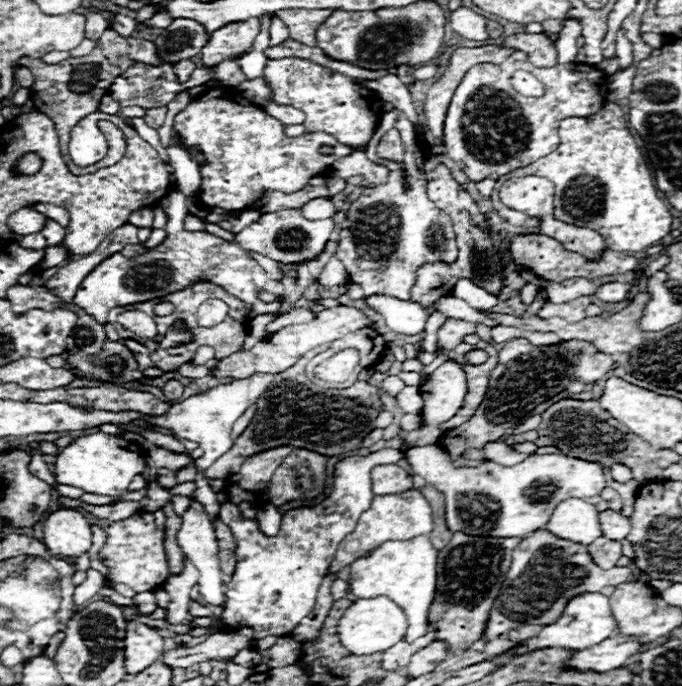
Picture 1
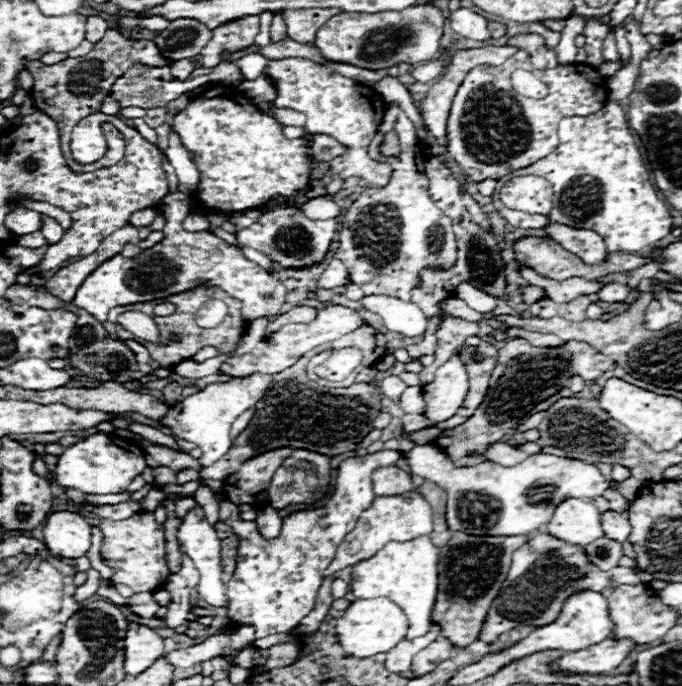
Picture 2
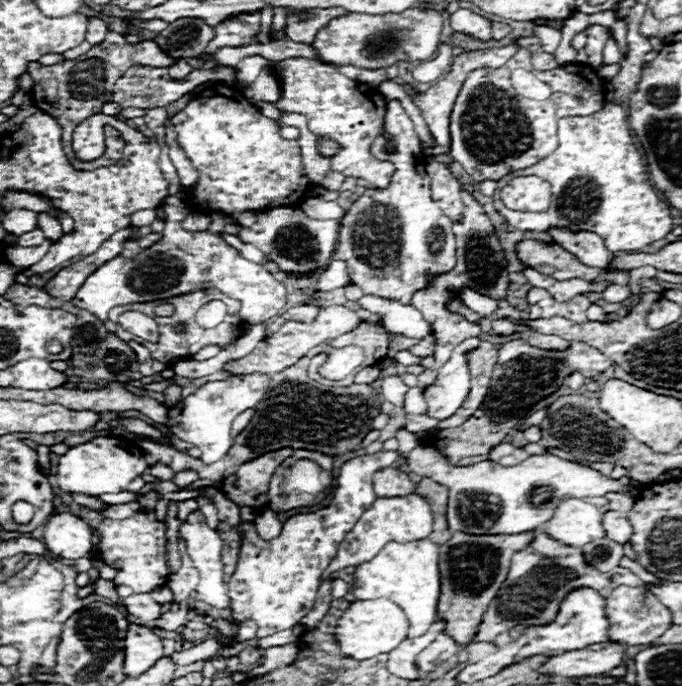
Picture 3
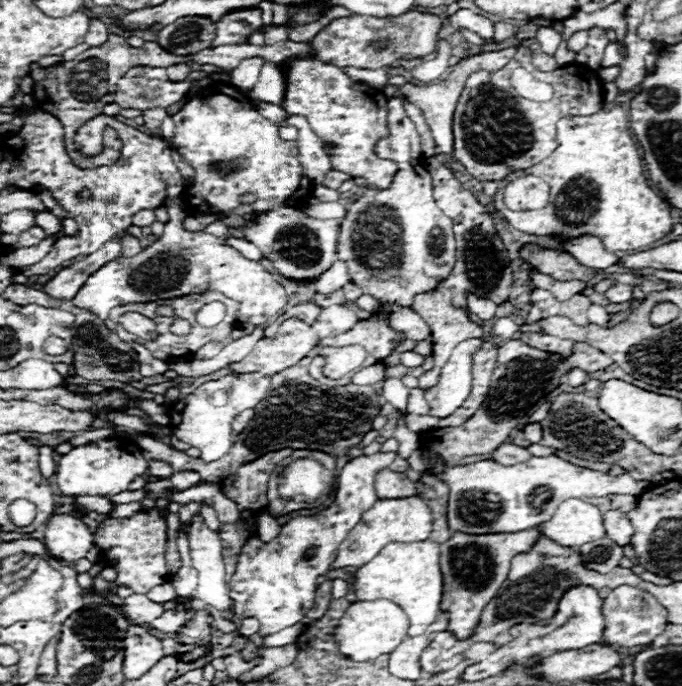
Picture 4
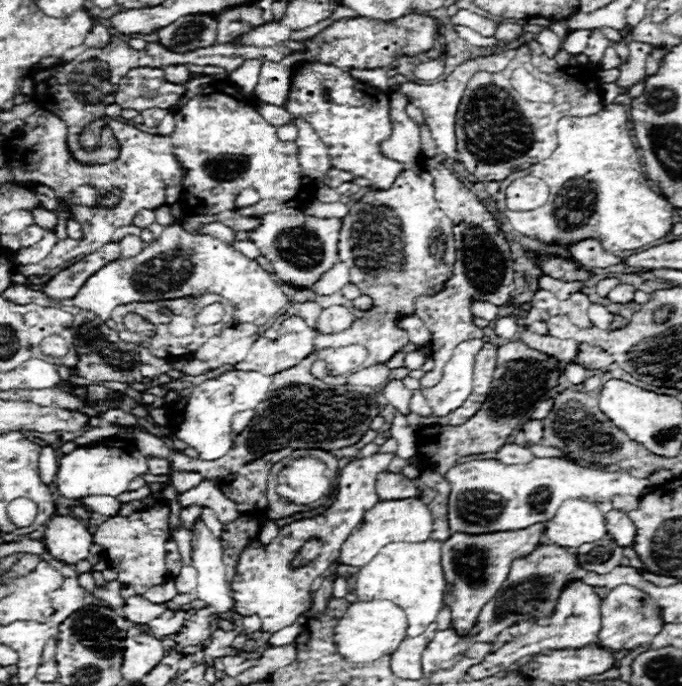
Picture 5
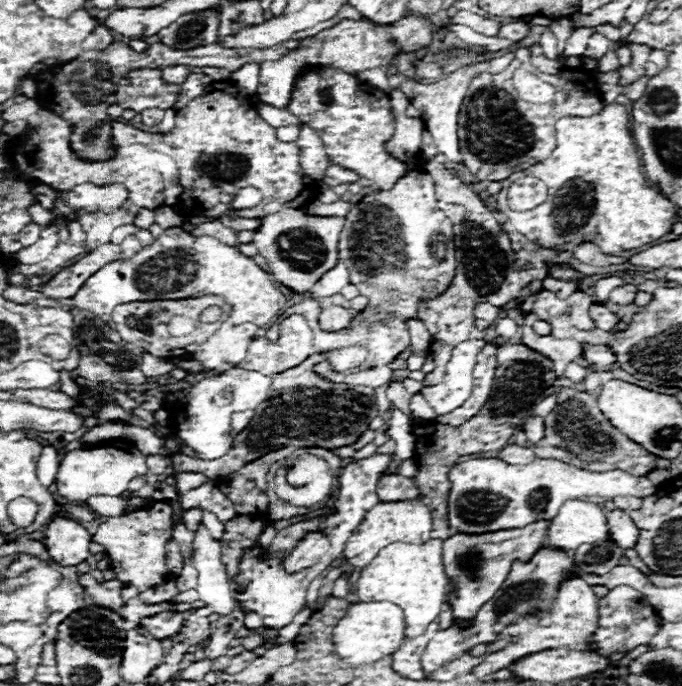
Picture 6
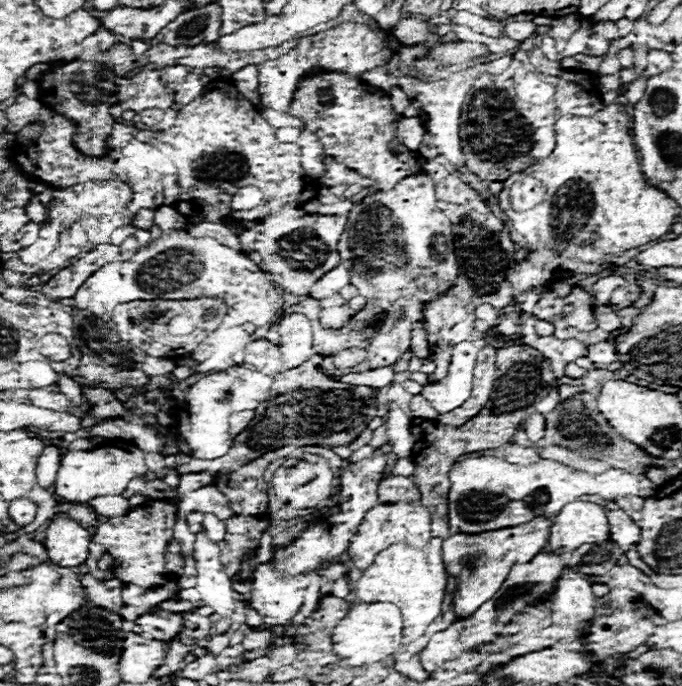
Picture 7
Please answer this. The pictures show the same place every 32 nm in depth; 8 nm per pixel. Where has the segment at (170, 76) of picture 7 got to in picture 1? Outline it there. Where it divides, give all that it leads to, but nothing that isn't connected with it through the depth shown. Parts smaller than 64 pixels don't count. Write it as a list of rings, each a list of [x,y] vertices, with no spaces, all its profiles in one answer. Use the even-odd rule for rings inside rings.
[[[184,60],[184,62],[176,62],[174,66],[174,74],[176,74],[176,78],[178,78],[178,82],[182,84],[182,82],[186,82],[190,76],[192,76],[192,72],[198,68],[192,60]]]

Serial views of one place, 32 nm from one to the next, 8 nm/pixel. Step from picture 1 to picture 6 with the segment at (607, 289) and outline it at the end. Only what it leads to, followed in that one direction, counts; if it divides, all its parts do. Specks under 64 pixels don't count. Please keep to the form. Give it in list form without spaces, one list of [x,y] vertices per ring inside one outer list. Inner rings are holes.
[[[624,284],[624,286],[618,286],[618,288],[614,288],[612,292],[610,292],[610,302],[612,304],[622,304],[622,306],[626,306],[626,304],[632,304],[634,302],[634,296],[636,296],[636,286],[632,286],[632,284]]]

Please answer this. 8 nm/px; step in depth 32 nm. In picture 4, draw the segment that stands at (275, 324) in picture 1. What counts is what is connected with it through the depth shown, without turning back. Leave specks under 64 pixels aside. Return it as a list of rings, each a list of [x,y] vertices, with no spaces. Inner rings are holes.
[[[308,302],[308,304],[302,304],[302,306],[298,304],[298,306],[292,306],[292,308],[288,308],[288,310],[284,314],[280,315],[276,319],[275,323],[280,325],[285,320],[293,317],[300,319],[307,324],[312,324],[312,322],[316,320],[316,316],[319,315],[320,311],[321,307],[316,306],[314,302]]]

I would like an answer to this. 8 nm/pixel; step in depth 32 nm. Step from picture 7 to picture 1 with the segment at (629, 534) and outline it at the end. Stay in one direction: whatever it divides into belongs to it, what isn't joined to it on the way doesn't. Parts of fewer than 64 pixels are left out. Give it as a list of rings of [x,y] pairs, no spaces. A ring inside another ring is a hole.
[[[604,510],[600,512],[600,528],[602,528],[602,536],[610,540],[622,540],[630,532],[630,522],[616,510]]]

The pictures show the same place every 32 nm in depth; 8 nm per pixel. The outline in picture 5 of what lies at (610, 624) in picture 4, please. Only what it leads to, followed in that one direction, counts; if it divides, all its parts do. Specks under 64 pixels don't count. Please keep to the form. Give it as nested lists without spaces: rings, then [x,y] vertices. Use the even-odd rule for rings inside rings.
[[[618,586],[610,590],[610,594],[602,600],[602,630],[598,646],[608,650],[632,650],[636,646],[648,646],[652,638],[664,628],[664,612],[662,608],[642,590],[632,586]]]

